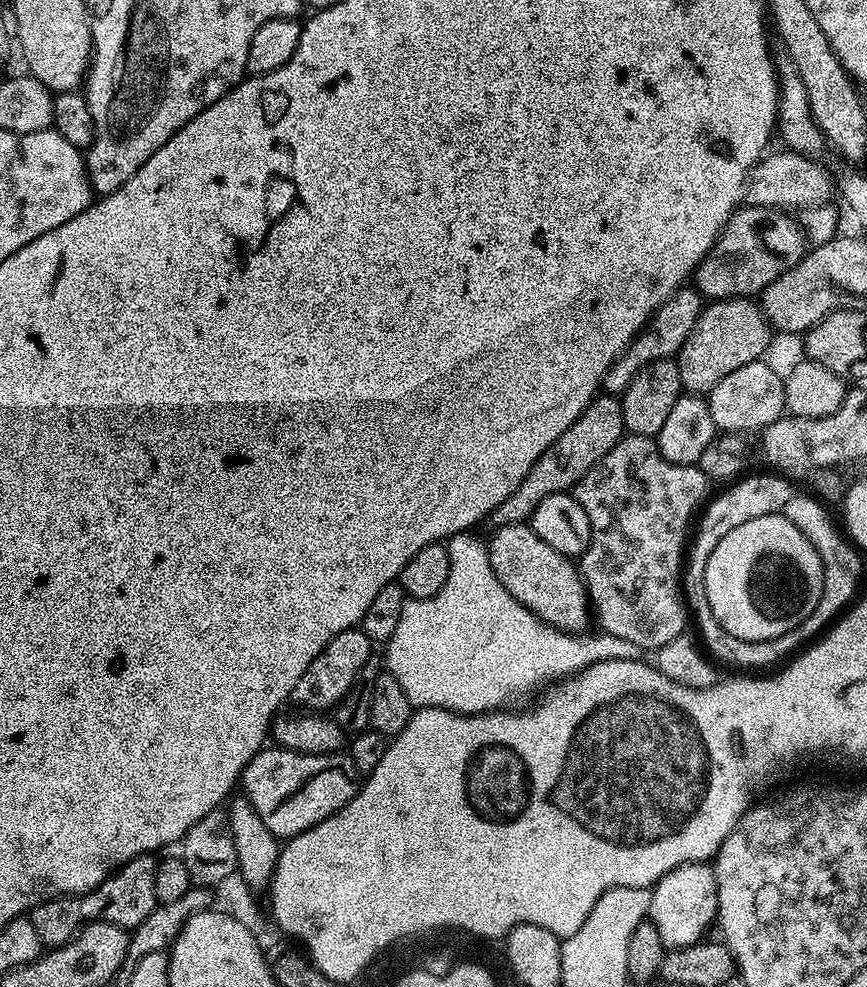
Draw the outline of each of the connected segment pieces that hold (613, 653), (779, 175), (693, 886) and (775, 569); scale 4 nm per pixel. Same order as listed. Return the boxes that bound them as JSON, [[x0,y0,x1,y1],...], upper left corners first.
[[386,531,642,716],[744,150,834,210],[647,863,718,949],[706,512,822,640]]

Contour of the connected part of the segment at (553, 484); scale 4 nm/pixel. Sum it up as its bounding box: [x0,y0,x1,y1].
[491,394,625,526]

